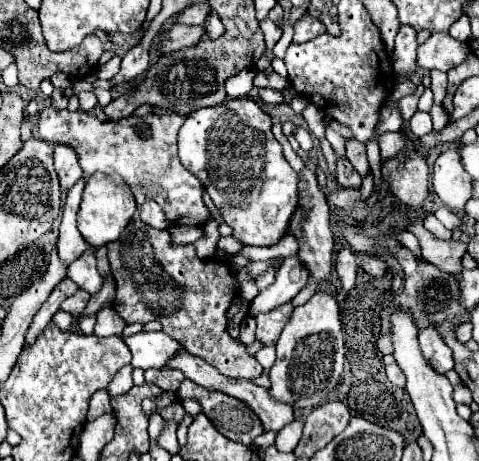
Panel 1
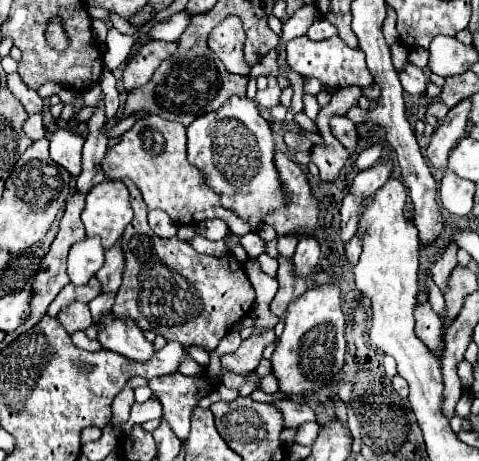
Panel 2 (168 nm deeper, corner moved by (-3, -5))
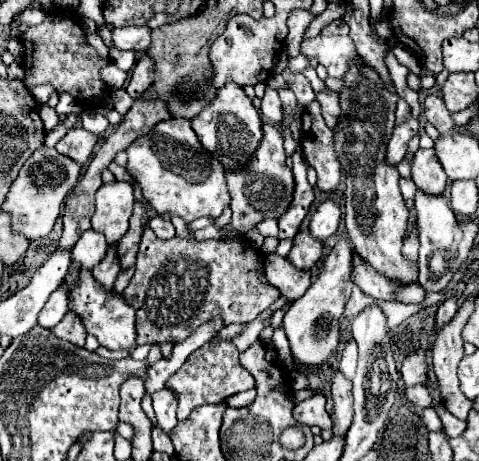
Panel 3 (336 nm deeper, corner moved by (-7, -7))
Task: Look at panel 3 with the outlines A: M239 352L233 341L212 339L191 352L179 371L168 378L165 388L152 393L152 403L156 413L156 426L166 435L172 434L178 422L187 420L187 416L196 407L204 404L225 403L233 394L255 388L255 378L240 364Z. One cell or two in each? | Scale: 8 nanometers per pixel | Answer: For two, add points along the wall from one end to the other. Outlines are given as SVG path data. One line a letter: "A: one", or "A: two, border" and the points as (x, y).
A: two, border (165, 387), (170, 389), (175, 395), (177, 401), (176, 418), (179, 421)

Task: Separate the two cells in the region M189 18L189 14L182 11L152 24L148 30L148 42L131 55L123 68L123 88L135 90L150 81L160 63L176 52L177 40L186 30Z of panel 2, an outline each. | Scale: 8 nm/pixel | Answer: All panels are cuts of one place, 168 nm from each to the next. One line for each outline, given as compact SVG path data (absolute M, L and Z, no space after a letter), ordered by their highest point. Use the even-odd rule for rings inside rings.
M186 11L162 18L162 20L152 24L148 30L148 38L157 41L177 41L186 30L189 18L190 16Z
M150 40L143 43L138 52L131 55L123 68L123 88L128 91L145 86L150 81L160 63L177 50L177 41Z

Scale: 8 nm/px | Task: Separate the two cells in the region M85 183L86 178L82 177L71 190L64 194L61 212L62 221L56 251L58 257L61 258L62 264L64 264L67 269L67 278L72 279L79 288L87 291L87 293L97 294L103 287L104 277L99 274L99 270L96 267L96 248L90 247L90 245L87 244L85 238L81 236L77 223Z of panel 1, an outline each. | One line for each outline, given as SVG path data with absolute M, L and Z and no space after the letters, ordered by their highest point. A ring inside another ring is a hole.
M82 177L63 197L62 221L56 251L66 269L90 248L85 238L81 236L77 223L85 183L86 178Z
M90 247L82 257L67 268L67 278L89 294L97 294L103 287L104 277L96 267L96 248Z

